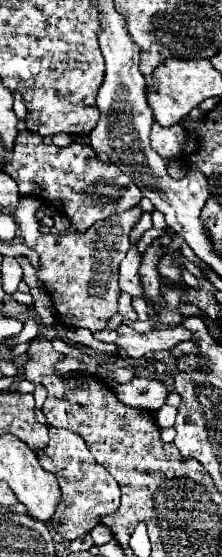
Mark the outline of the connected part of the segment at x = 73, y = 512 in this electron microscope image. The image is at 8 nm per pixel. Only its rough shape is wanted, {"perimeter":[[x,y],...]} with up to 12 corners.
{"perimeter":[[50,427],[40,465],[62,497],[50,525],[68,541],[118,511],[120,487],[86,441]]}

